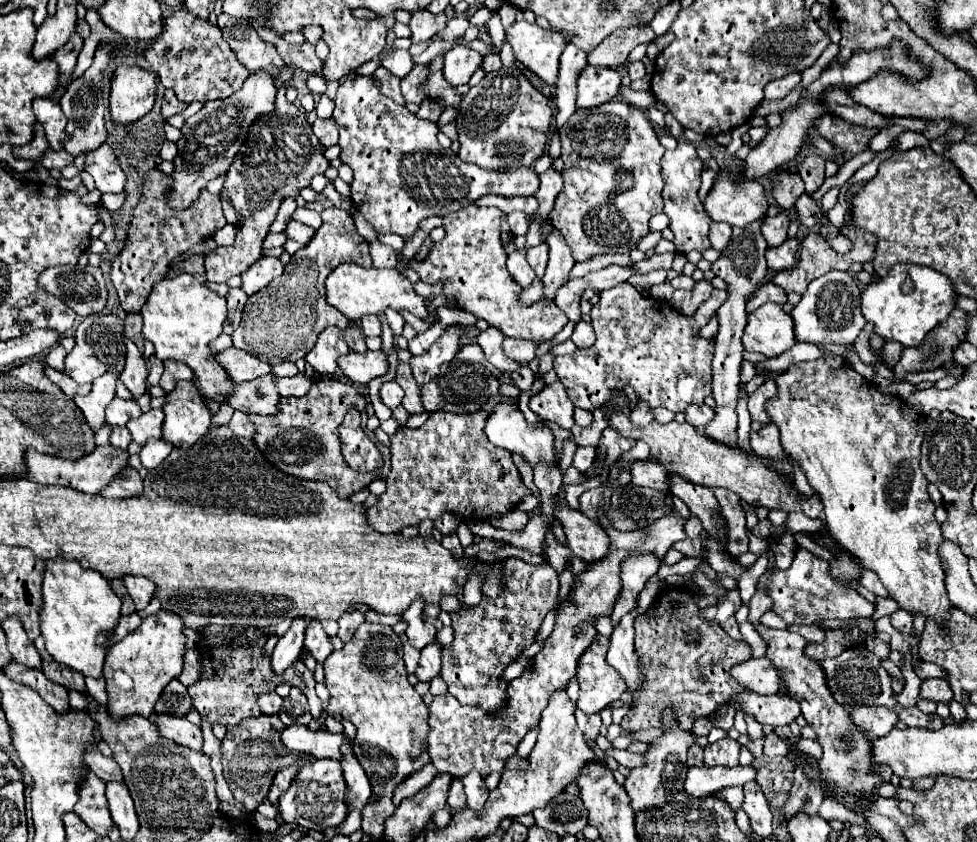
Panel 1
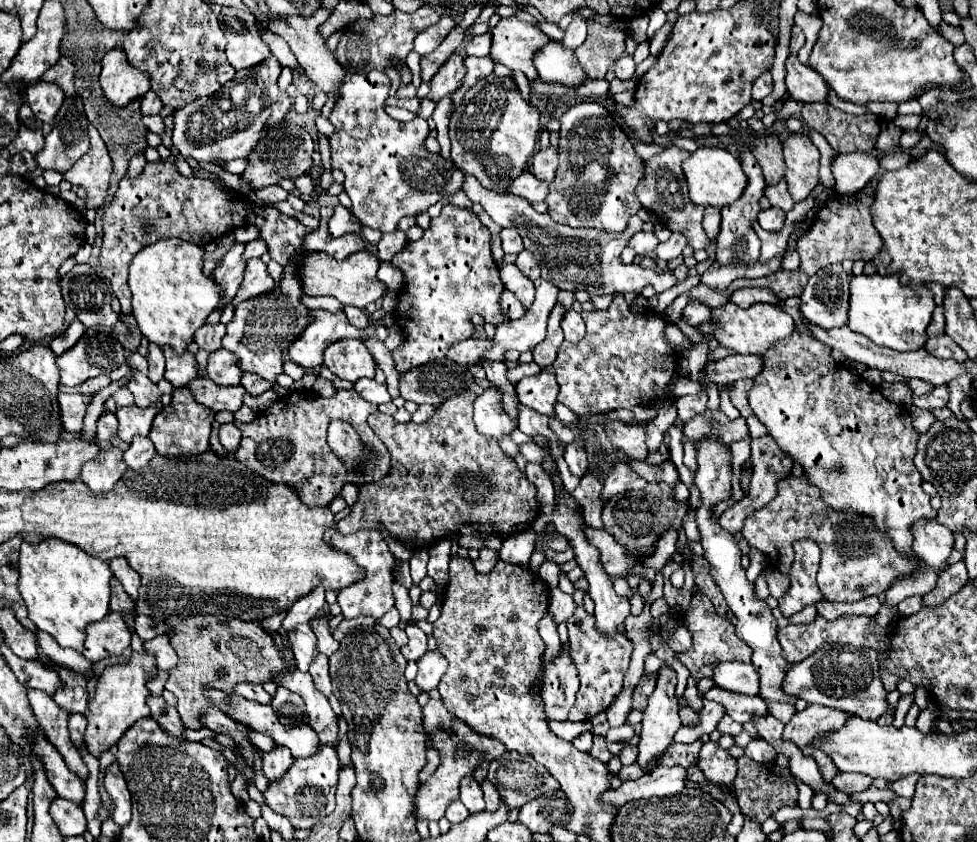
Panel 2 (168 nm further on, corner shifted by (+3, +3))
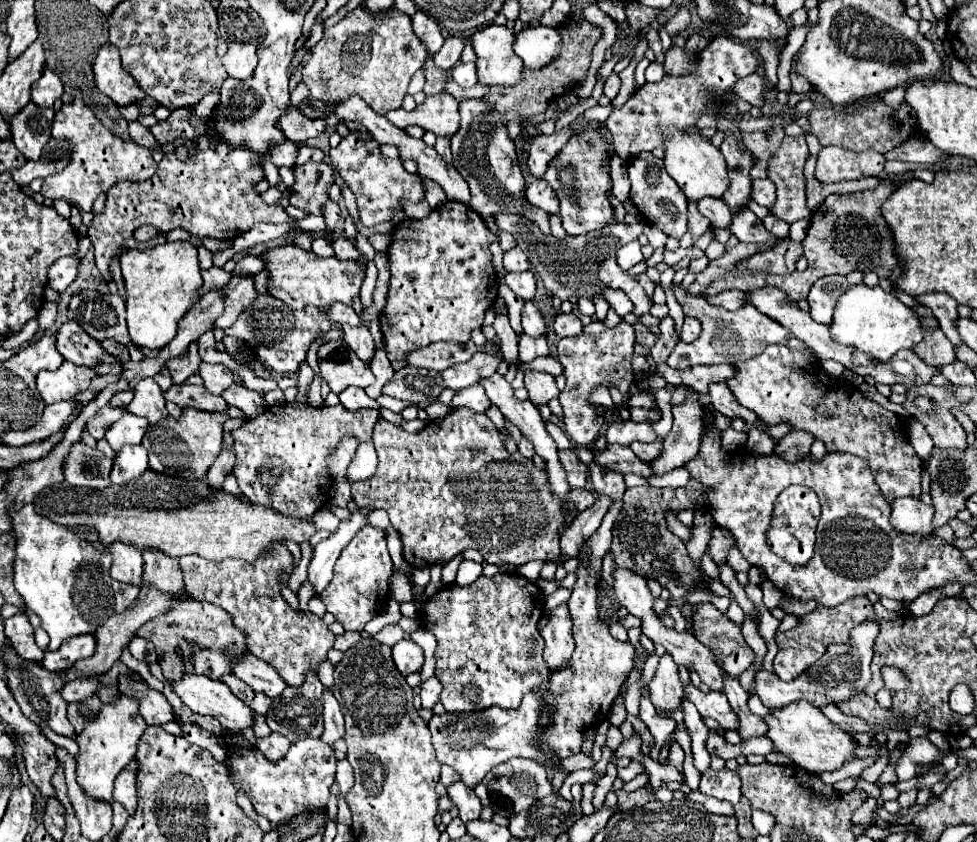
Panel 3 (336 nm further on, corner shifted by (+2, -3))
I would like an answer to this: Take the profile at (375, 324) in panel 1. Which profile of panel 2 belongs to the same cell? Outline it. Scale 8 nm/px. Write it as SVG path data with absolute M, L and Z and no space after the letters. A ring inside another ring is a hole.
M346 305L346 307L344 307L344 313L346 313L348 321L350 321L354 327L358 327L358 329L366 329L366 327L368 327L368 319L366 319L366 315L364 315L360 309Z

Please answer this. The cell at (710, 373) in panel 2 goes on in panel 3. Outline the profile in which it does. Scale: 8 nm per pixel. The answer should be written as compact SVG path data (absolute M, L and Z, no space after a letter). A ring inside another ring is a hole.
M666 363L659 364L656 372L667 384L693 387L703 395L709 393L711 383L727 381L737 373L733 365L695 365L693 369L674 370Z

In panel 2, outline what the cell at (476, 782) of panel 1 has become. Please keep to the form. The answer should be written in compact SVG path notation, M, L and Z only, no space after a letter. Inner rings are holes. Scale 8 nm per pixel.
M464 779L460 785L460 801L466 805L470 813L484 811L484 797L480 783L476 779Z

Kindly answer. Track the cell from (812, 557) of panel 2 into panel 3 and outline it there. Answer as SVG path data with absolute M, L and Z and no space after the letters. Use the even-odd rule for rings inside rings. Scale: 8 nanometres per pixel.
M791 485L777 497L777 505L773 511L773 521L767 533L767 541L771 549L785 561L793 565L807 565L813 559L815 549L815 527L819 521L819 499L817 495L805 485Z

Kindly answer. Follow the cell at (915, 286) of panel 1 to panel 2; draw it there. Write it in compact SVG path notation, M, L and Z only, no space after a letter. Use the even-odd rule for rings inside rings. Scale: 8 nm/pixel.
M856 275L850 281L850 307L848 307L848 327L856 333L866 335L872 339L876 345L890 347L894 351L916 351L922 349L926 343L926 327L932 319L934 311L934 297L926 287L920 287L918 283L912 283L908 287L900 285L898 275Z

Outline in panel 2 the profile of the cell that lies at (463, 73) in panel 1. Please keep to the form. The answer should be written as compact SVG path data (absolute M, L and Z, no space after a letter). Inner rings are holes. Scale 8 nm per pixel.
M454 53L446 63L444 67L440 67L440 71L434 75L434 79L430 81L430 93L426 95L426 99L438 103L442 97L446 97L448 93L452 93L454 89L460 87L462 79L464 79L464 55L462 53Z

